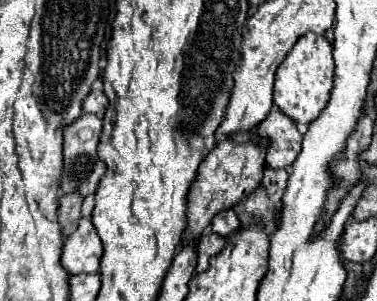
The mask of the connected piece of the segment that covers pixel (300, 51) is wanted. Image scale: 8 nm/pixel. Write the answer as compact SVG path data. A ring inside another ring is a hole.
M312 32L304 34L276 70L274 104L286 116L290 116L296 124L314 122L330 100L330 90L334 84L334 68L336 66L334 66L334 58L332 58L332 44L324 36L318 36Z

